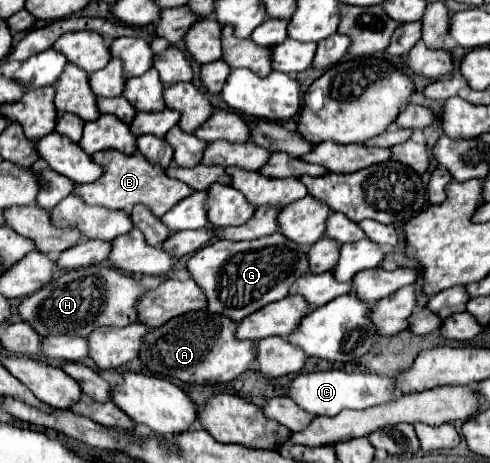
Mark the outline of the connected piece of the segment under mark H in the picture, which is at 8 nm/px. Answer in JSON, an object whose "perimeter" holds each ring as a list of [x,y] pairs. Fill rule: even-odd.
{"perimeter":[[[111,264],[83,266],[61,274],[51,284],[43,286],[39,292],[31,294],[19,306],[19,314],[29,322],[41,336],[77,334],[89,336],[93,330],[105,326],[127,326],[137,322],[135,302],[143,298],[145,286],[131,274],[115,270]]]}

